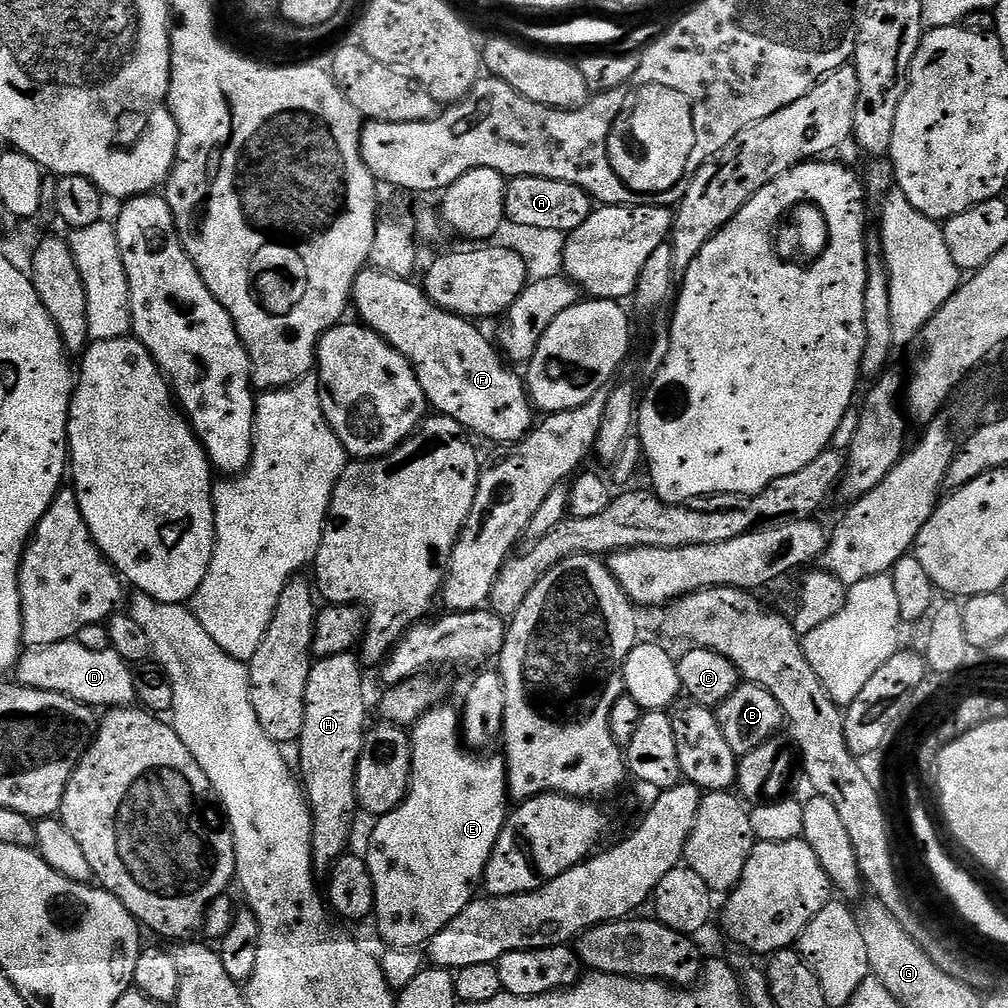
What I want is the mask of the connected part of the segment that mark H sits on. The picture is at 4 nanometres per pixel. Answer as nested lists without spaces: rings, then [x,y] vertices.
[[[352,652],[338,654],[334,658],[322,658],[313,663],[310,670],[310,678],[306,682],[306,714],[302,722],[302,734],[298,741],[298,749],[300,748],[300,772],[298,768],[298,776],[302,781],[302,791],[308,801],[308,806],[312,809],[312,867],[317,873],[327,873],[332,865],[349,851],[348,839],[352,836],[352,811],[355,813],[358,808],[356,802],[356,771],[358,770],[358,762],[364,745],[364,733],[370,724],[370,719],[368,720],[368,704],[364,701],[364,680],[360,677],[360,668],[362,669],[361,661]]]

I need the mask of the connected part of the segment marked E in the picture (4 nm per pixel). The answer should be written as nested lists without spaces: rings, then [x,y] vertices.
[[[443,706],[431,708],[429,712],[424,713],[416,721],[410,735],[412,737],[412,780],[408,783],[408,795],[393,812],[379,817],[373,823],[376,825],[373,826],[372,837],[368,840],[366,859],[370,870],[370,878],[374,878],[374,894],[376,895],[374,921],[376,920],[376,928],[380,931],[381,938],[385,940],[385,945],[388,948],[419,949],[421,946],[427,945],[428,941],[434,938],[434,934],[438,934],[438,930],[442,930],[451,920],[458,918],[458,914],[462,914],[462,910],[466,905],[471,904],[477,895],[476,887],[478,889],[481,887],[486,862],[498,842],[498,834],[504,828],[504,821],[508,818],[510,797],[508,794],[507,763],[499,755],[473,754],[462,747],[460,712],[457,709],[443,708]]]

